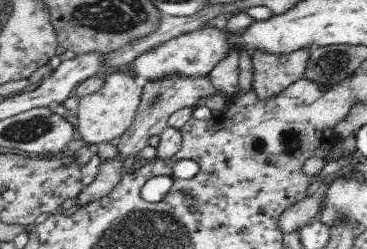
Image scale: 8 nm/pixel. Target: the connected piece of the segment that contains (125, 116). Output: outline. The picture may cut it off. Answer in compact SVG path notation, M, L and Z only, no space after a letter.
M114 72L104 76L100 90L79 97L77 115L73 119L77 137L90 145L117 141L130 128L136 116L142 90L136 84L136 77L130 73Z

